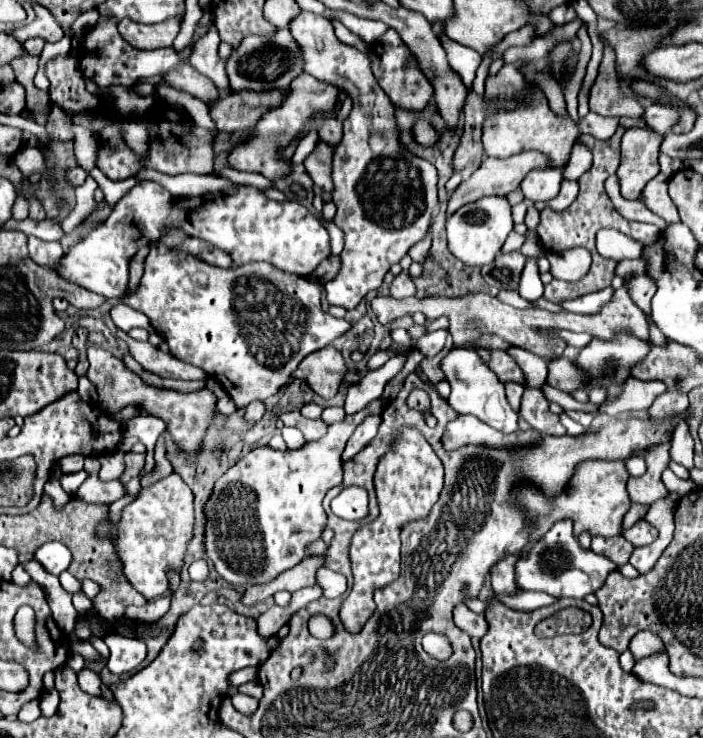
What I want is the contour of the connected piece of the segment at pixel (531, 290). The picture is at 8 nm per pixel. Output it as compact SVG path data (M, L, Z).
M535 259L527 261L517 291L527 301L535 301L535 299L543 297L543 283L539 279L539 269L537 269L537 261Z

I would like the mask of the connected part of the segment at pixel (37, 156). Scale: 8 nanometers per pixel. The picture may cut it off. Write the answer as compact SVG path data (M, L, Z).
M21 147L21 149L15 153L15 163L17 163L17 167L21 169L21 173L23 173L25 177L29 177L31 173L39 173L39 175L45 173L43 153L37 151L35 147Z

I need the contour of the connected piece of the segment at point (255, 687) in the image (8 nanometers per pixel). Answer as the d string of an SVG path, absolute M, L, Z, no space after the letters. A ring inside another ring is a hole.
M251 681L251 683L245 683L245 685L239 685L239 693L249 695L249 697L255 697L255 699L261 699L261 695L263 695L263 687L261 687L261 683Z

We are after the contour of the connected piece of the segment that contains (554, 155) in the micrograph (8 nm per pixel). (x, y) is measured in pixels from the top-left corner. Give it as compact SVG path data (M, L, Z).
M535 89L533 95L525 97L521 101L519 107L515 107L513 111L497 111L495 115L487 117L483 121L483 149L489 157L511 157L515 153L521 151L539 151L543 155L549 157L549 167L551 169L563 169L569 163L569 155L571 155L571 147L573 141L577 139L577 135L581 133L591 133L597 139L609 139L615 131L617 131L619 119L611 119L611 117L601 117L595 113L589 113L585 119L581 119L581 123L575 123L569 115L555 115L549 109L549 103L545 99L545 95L541 93L541 89Z

